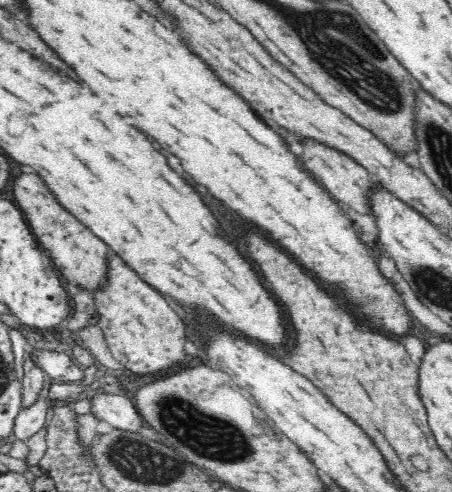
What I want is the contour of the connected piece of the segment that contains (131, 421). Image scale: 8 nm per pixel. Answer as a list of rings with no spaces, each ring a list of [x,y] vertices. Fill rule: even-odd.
[[[93,391],[85,396],[91,400],[90,414],[100,420],[109,422],[113,428],[121,428],[140,432],[145,426],[144,420],[133,405],[130,395],[128,397],[108,392]]]

